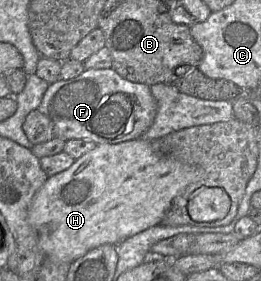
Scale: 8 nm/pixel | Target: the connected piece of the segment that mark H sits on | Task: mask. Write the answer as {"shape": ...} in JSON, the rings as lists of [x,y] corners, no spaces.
{"shape":[[[140,137],[117,144],[97,144],[94,149],[76,159],[68,169],[47,178],[31,200],[28,220],[45,258],[73,262],[93,248],[104,244],[117,245],[159,225],[173,199],[189,184],[201,179],[201,170],[160,154],[155,141]]]}

